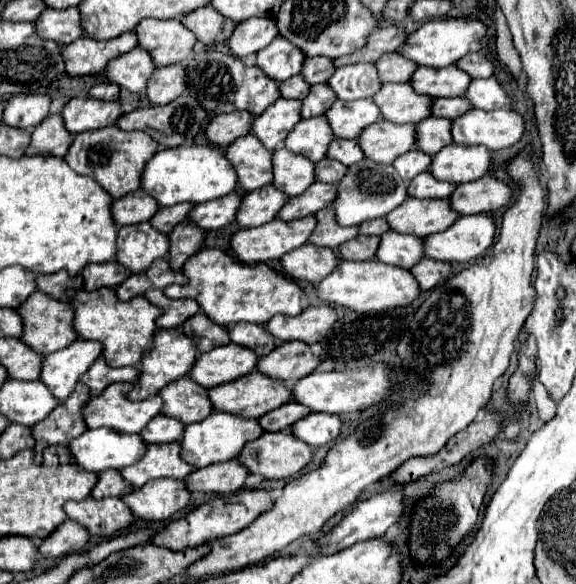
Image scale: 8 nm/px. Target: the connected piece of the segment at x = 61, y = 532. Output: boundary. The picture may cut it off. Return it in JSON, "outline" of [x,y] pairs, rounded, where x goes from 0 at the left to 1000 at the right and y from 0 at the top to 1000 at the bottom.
{"outline":[[[120,889],[68,933],[68,943],[78,954],[99,957],[99,954],[113,954],[123,947],[148,943],[155,926],[158,926],[155,909],[144,899]]]}

